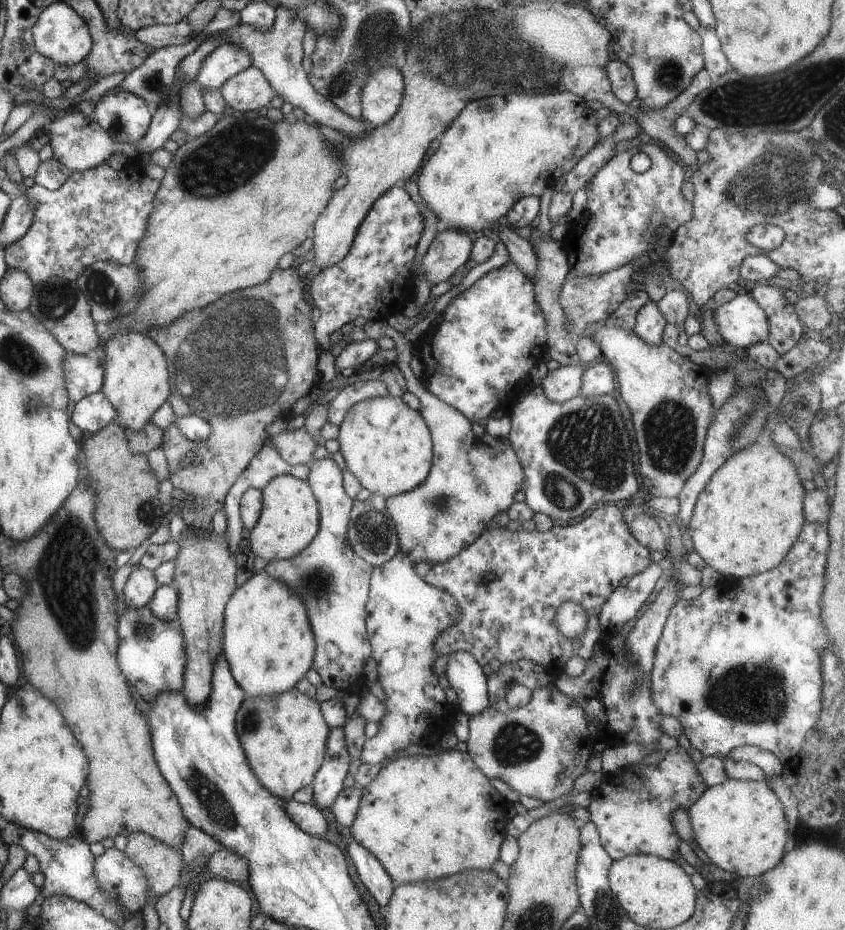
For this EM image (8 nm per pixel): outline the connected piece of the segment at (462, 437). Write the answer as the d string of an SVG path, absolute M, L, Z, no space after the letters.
M388 325L384 336L395 342L393 363L406 381L406 391L419 400L418 412L429 428L433 450L431 469L423 484L405 494L388 497L385 510L394 523L399 550L416 564L425 560L436 564L472 544L493 516L507 511L515 492L522 491L522 469L515 452L503 439L486 433L475 436L465 416L421 386L409 368L413 343Z

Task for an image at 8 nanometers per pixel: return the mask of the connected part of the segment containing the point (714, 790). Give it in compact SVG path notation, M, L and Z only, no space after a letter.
M726 778L721 784L707 787L686 811L694 832L693 840L698 847L708 856L711 863L729 874L737 874L739 879L750 880L772 869L781 860L786 848L785 843L789 840L790 832L784 808L765 781Z

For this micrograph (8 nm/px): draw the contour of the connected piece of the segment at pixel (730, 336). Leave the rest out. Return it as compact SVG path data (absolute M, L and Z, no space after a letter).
M746 292L716 306L715 324L723 342L745 350L766 340L769 325L763 309Z

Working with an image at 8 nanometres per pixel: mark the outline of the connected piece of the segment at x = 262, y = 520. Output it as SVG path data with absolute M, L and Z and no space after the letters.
M287 474L275 476L261 489L262 508L257 523L245 533L246 546L259 560L277 561L301 552L318 530L317 502L305 480Z

